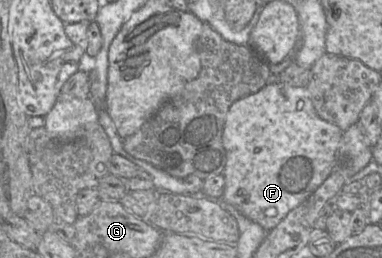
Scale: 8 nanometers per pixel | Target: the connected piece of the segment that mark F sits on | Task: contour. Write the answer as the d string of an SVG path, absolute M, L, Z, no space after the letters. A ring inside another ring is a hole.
M270 80L258 92L235 101L227 113L222 134L226 152L222 174L225 178L223 201L266 231L272 230L333 171L341 136L342 131L338 126L317 115L306 88Z

